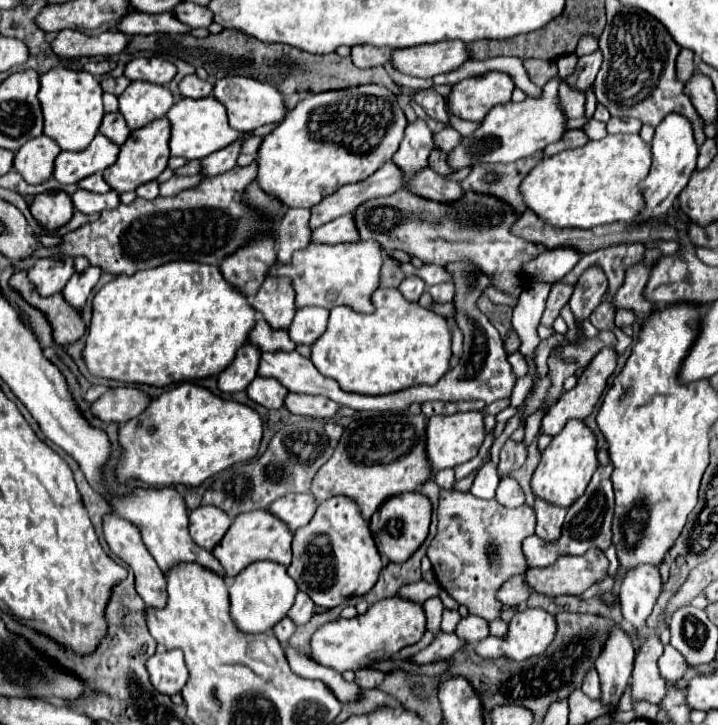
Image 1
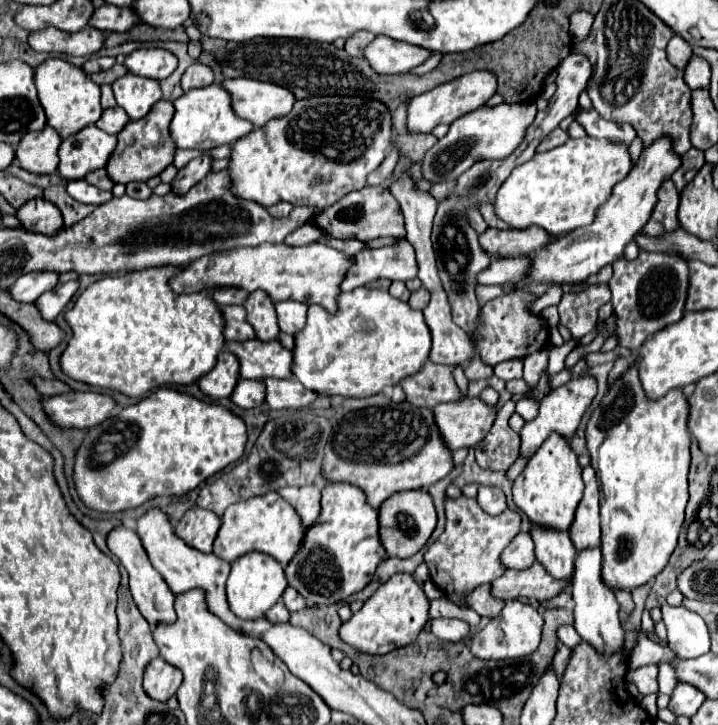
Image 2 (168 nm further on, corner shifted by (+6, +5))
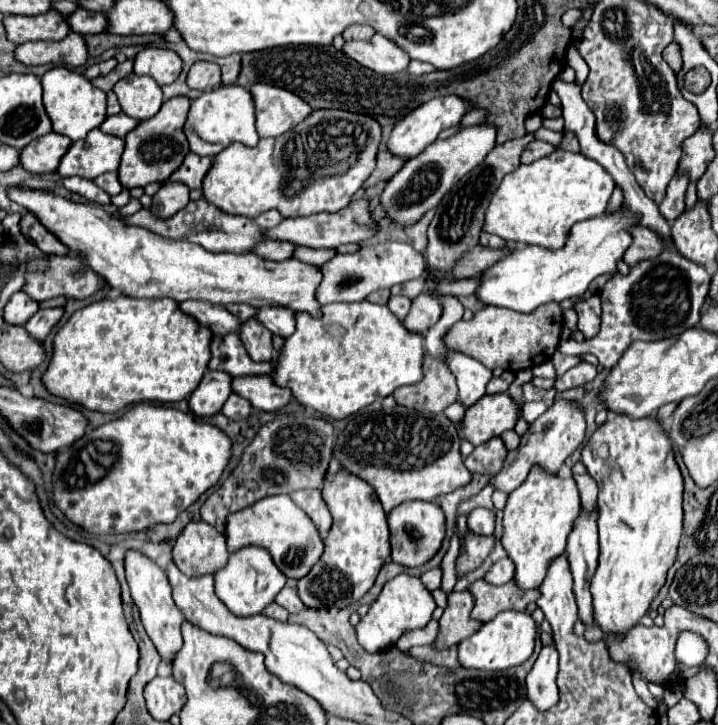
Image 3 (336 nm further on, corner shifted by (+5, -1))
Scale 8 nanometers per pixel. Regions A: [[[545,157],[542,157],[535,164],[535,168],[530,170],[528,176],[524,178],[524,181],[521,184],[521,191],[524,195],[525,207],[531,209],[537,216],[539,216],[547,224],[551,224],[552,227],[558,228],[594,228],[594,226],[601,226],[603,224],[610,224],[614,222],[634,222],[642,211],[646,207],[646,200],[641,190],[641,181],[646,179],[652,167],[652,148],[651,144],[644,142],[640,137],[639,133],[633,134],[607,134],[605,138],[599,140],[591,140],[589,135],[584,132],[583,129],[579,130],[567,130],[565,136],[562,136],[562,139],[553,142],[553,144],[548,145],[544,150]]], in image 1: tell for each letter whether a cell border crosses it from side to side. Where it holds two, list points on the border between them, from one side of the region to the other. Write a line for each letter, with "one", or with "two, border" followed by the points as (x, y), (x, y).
A: two, border (589, 141), (581, 146), (568, 148), (545, 157)

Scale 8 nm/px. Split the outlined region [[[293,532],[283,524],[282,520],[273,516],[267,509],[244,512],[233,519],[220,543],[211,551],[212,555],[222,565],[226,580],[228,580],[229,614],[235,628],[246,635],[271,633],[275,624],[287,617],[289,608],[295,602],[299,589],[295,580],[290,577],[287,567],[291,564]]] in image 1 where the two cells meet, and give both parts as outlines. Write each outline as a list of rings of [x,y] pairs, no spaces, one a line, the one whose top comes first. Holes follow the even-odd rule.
[[[259,509],[258,511],[244,512],[233,519],[230,528],[211,553],[222,565],[226,580],[229,581],[253,562],[269,560],[269,562],[277,562],[288,567],[292,559],[292,542],[293,532],[286,527],[286,524],[273,516],[269,510]]]
[[[269,560],[249,564],[238,576],[229,580],[228,585],[230,618],[235,628],[246,635],[271,633],[274,625],[287,617],[287,612],[292,608],[299,592],[295,580],[287,572],[287,567]]]

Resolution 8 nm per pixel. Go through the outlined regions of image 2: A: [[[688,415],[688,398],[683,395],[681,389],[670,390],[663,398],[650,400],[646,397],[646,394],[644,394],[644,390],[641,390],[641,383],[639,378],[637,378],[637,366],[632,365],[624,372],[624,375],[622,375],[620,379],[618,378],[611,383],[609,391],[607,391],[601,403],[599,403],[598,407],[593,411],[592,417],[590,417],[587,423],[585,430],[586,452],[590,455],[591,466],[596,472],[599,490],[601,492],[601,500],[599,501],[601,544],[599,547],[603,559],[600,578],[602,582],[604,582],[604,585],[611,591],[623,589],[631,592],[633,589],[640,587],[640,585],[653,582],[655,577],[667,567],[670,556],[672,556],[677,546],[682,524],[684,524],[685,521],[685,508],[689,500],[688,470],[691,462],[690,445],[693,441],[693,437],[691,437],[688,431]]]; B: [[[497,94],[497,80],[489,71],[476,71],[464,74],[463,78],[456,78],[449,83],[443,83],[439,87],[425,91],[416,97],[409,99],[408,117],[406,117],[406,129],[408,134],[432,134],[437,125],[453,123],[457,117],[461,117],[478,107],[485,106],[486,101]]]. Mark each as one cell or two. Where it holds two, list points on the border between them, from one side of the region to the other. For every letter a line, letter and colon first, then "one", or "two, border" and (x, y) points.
A: one
B: one

